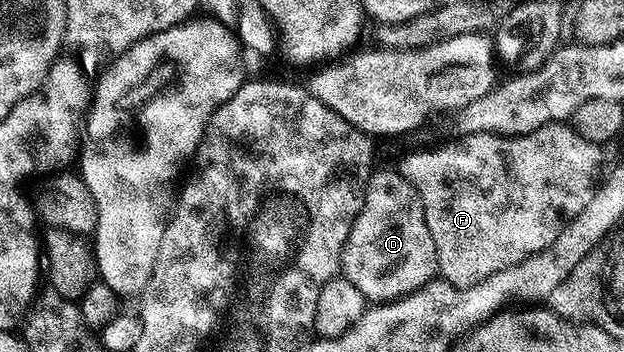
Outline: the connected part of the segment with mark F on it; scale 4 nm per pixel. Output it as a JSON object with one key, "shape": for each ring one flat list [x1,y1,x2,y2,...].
{"shape":[[540,123,531,129,529,133,518,134,516,136,504,136,498,133,467,133,462,137,456,137,453,141,448,141,445,145,436,145,433,149,416,149,413,153,408,153,398,164,398,171,411,183,414,191,422,199,422,211,426,215,426,227,430,227,430,239,434,239,434,251,436,252,436,267,439,276,445,281,449,281,454,287,465,289,482,284,490,275,498,271,506,271,514,268,518,263,522,263,528,257,535,257,538,253,543,253,551,247,554,239,564,230,568,222,573,221,586,207,590,207,590,201,594,199,598,182,601,180,602,172,600,168,604,165,604,153,599,144,590,139,582,139,578,131,573,129,568,123]]}

